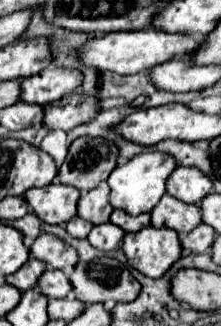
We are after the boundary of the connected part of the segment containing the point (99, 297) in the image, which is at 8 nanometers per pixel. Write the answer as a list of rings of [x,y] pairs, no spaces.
[[[96,258],[94,262],[78,262],[70,276],[74,296],[84,304],[98,304],[106,300],[132,302],[140,284],[128,268],[120,266],[114,258]]]

